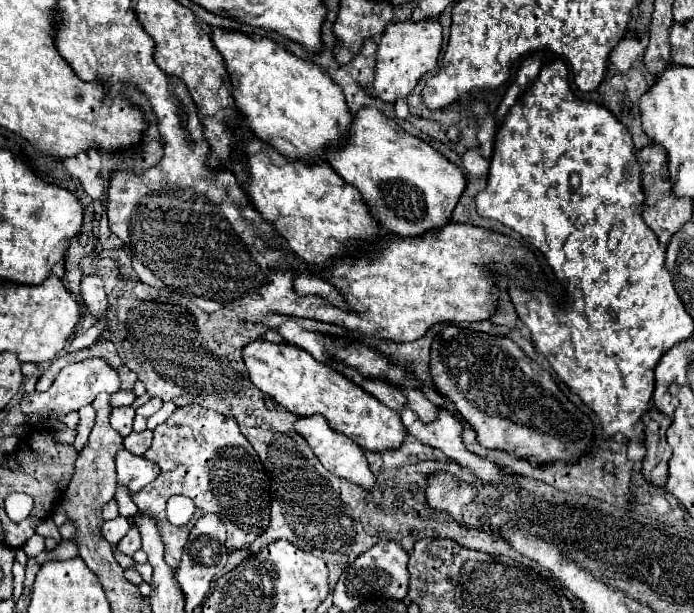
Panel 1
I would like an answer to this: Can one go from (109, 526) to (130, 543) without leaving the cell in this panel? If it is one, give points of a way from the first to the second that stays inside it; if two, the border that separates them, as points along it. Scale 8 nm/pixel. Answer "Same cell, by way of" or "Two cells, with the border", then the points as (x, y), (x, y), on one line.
Two cells, with the border (117, 546), (117, 544), (122, 540), (122, 537), (124, 537), (124, 535), (126, 535), (126, 533), (128, 533), (128, 531), (133, 526)

